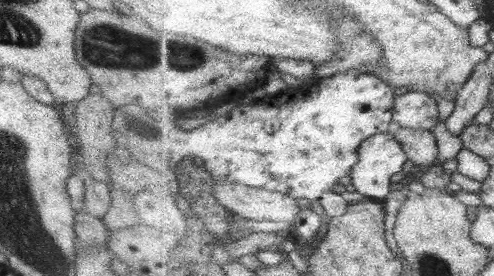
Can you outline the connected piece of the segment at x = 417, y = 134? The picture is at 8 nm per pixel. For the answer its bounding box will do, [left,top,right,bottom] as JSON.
[392,124,440,171]

